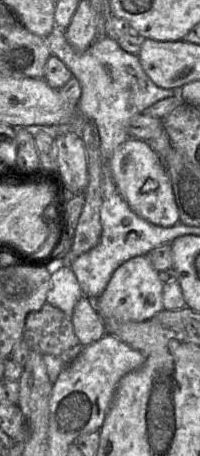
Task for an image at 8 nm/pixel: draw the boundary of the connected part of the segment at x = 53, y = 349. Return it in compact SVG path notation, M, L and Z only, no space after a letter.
M47 302L39 311L31 312L27 316L22 339L31 350L42 355L54 355L60 358L65 365L74 361L84 348L76 336L72 318L67 316L61 309Z

